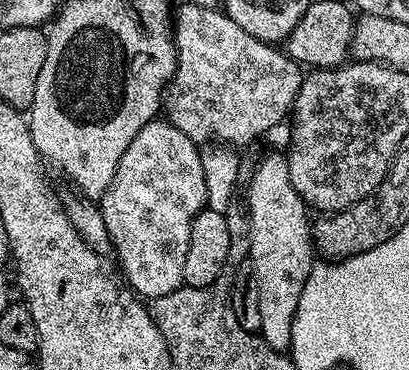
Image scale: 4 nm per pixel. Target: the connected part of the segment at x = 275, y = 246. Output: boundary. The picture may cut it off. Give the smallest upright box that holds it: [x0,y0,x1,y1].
[246,153,314,352]

